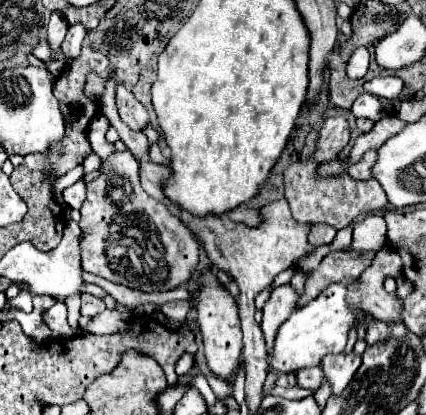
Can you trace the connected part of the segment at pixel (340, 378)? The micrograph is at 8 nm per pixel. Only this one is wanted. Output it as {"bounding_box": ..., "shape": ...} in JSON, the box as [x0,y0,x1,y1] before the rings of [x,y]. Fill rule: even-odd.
{"bounding_box":[320,353,360,397],"shape":[[[344,353],[328,355],[328,357],[324,357],[320,367],[324,371],[324,377],[330,381],[332,395],[340,397],[340,393],[344,393],[344,389],[352,381],[356,369],[360,367],[360,357],[354,355],[354,353],[348,353],[348,355],[344,355]]]}

